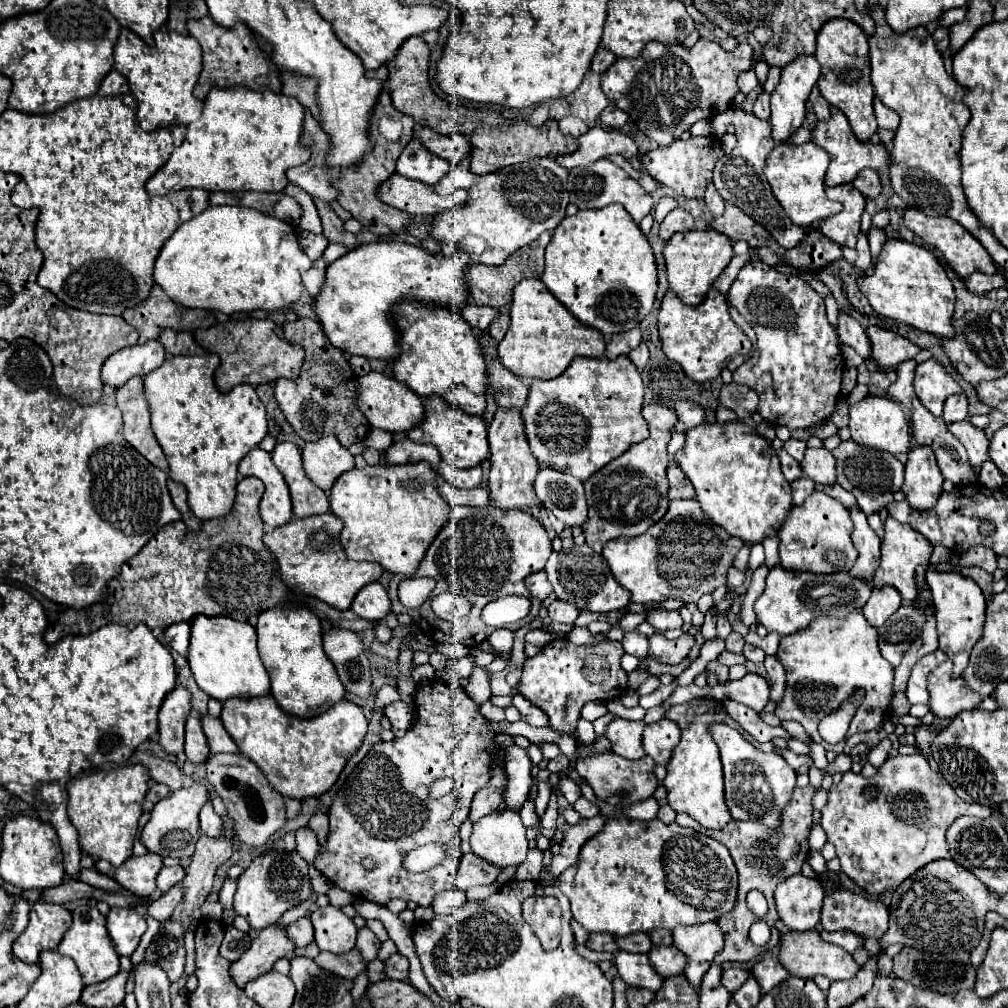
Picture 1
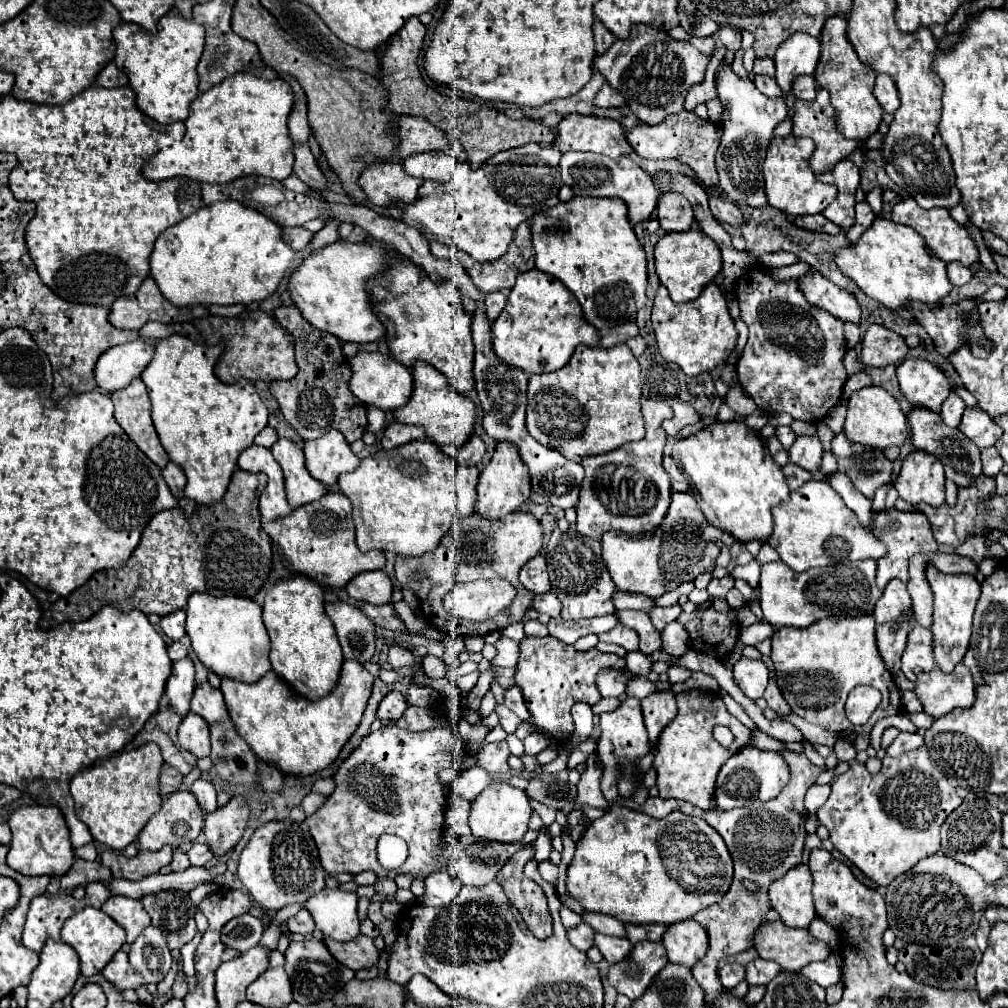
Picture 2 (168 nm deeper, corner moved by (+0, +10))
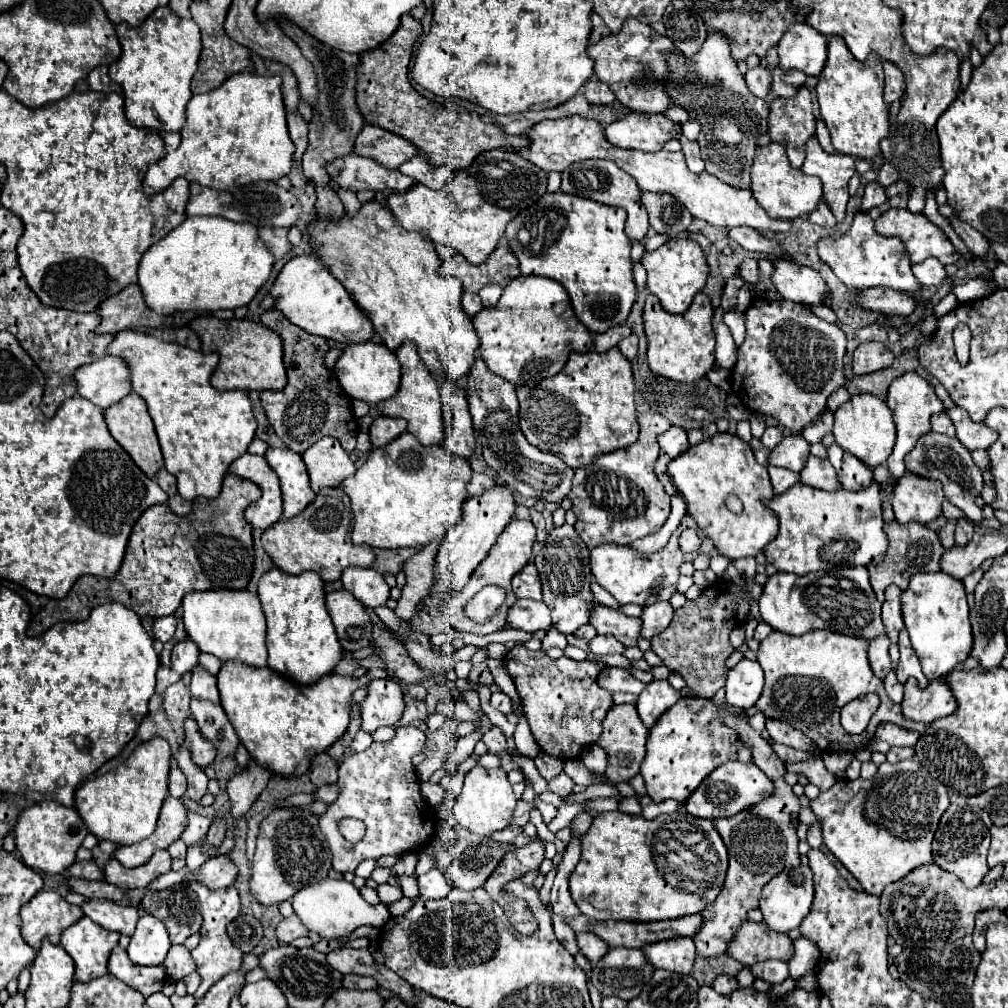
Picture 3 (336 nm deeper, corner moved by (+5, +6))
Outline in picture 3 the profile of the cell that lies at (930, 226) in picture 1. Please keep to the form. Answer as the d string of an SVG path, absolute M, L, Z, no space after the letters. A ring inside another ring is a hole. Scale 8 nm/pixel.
M888 209L876 221L876 231L886 237L900 237L906 243L912 263L922 263L926 257L936 257L942 265L956 263L954 245L922 213Z

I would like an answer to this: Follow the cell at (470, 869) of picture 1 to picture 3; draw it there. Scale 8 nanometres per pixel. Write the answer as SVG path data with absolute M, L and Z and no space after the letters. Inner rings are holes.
M456 829L456 843L450 847L452 863L448 867L448 879L454 887L472 891L484 885L490 873L498 867L498 861L516 847L512 843L498 843L488 837L478 837L466 829Z

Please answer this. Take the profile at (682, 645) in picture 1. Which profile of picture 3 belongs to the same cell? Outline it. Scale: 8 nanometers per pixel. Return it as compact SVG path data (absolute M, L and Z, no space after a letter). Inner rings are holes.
M596 605L590 625L594 625L594 629L600 635L614 635L618 641L622 641L626 647L634 647L638 637L640 637L640 629L642 629L642 621L638 617L628 617L622 611L612 611L608 607Z

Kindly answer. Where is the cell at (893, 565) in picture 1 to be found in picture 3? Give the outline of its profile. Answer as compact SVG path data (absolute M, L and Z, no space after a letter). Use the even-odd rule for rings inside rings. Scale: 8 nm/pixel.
M892 521L886 527L888 527L888 543L890 543L888 553L886 553L882 565L876 565L874 569L870 569L870 583L872 583L872 589L874 589L876 597L878 597L878 601L884 601L884 589L888 585L892 585L896 581L896 577L902 575L904 571L908 575L940 571L938 559L944 553L942 545L940 545L940 539L938 539L938 533L926 529L922 523L910 521L906 525L900 525L898 521Z

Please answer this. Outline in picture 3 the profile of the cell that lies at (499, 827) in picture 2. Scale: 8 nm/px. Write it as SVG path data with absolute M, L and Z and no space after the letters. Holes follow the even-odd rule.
M476 765L466 773L464 789L454 799L454 817L464 829L468 829L476 835L482 835L482 837L490 837L492 833L502 831L510 825L514 807L516 807L516 797L514 797L512 785L506 779L506 771L500 767L484 769L480 765Z

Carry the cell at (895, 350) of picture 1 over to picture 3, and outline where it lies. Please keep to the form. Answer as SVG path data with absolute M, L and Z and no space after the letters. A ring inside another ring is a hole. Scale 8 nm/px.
M866 341L854 349L852 371L854 375L864 375L864 373L886 369L892 365L892 361L894 361L894 355L886 345L878 341Z

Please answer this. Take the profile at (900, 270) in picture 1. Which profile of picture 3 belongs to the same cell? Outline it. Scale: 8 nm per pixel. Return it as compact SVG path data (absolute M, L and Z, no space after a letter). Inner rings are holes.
M856 213L850 231L838 239L818 241L820 259L834 271L834 275L854 291L868 291L872 287L890 287L912 295L922 293L922 285L912 273L912 263L906 253L906 245L900 237L884 237L876 233L874 221L868 213Z

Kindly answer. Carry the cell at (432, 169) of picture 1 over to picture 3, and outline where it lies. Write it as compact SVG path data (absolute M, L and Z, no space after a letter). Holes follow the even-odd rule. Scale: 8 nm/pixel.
M422 153L412 157L410 161L406 161L398 171L402 171L404 175L412 177L416 183L422 183L430 189L442 189L450 181L450 177L453 177L451 169L430 165L426 155L422 155Z

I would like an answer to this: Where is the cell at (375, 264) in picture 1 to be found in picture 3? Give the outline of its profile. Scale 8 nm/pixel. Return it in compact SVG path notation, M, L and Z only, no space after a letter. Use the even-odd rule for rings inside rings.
M300 255L290 259L272 285L276 309L282 311L300 329L338 341L338 343L364 343L374 335L370 319L354 305L342 283L328 271L316 255Z

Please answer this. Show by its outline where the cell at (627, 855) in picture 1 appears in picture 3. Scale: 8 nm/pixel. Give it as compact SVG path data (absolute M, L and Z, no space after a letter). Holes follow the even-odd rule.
M678 809L652 821L620 811L594 817L588 833L582 837L582 855L570 873L570 893L582 915L598 921L660 921L700 913L720 893L728 869L726 847L710 819L700 819Z

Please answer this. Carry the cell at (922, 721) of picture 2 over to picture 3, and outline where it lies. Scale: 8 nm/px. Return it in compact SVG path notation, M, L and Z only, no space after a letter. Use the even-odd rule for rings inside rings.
M826 629L810 631L800 637L772 631L758 649L758 663L766 673L766 685L756 707L766 717L788 721L806 737L810 737L822 751L856 751L868 745L868 733L872 731L872 727L868 727L864 735L846 733L840 725L840 707L864 693L876 691L880 695L880 707L874 715L876 725L890 721L900 727L924 733L926 723L908 721L902 713L902 707L888 699L882 679L874 677L866 657L868 643L868 639Z

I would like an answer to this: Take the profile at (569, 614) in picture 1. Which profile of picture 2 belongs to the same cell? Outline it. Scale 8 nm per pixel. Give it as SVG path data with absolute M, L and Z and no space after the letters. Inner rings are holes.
M543 593L543 595L535 595L531 601L531 607L539 613L545 613L549 617L557 617L561 613L561 605L559 599L553 593Z

